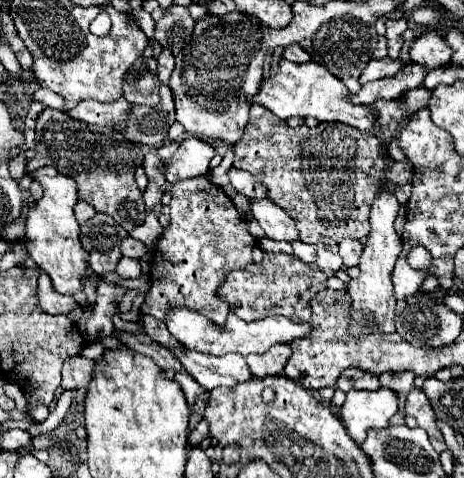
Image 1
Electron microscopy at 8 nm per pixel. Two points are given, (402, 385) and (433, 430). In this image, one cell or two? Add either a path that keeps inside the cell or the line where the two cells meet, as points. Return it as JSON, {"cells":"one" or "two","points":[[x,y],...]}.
{"cells":"two","points":[[404,412],[405,401],[407,400],[408,394],[411,392],[411,389],[414,387]]}

